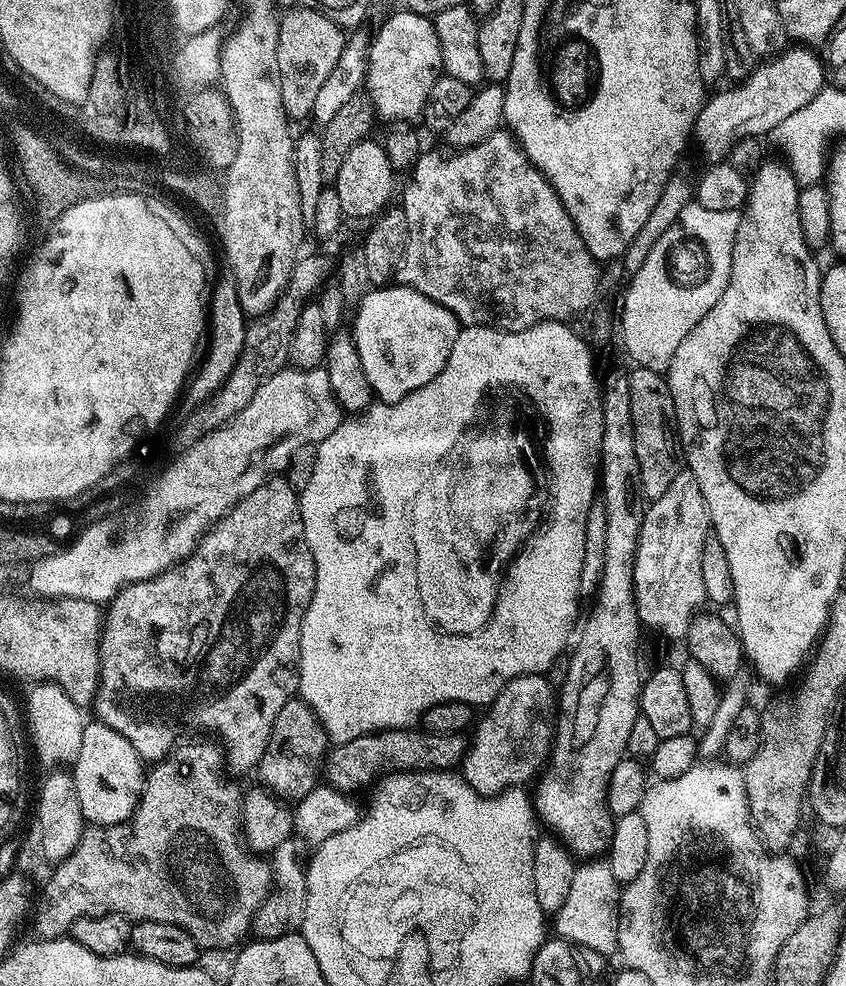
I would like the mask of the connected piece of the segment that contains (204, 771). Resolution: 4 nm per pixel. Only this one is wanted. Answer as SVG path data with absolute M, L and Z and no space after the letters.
M181 743L179 747L169 752L163 760L153 767L156 768L153 772L151 769L147 773L144 792L140 796L140 805L137 806L136 813L129 820L125 820L122 824L85 827L78 846L74 846L74 854L70 854L70 858L63 860L57 868L51 869L50 875L52 877L45 882L44 889L41 892L39 889L38 899L34 904L34 915L31 917L31 920L33 919L32 924L36 927L37 937L40 940L59 940L65 934L71 933L72 924L78 922L78 918L101 916L111 912L119 916L125 916L129 922L137 920L170 922L174 926L186 930L190 934L190 938L194 938L197 948L201 950L232 947L232 949L235 949L245 939L243 936L247 937L249 935L256 912L262 906L262 902L267 898L268 893L272 891L272 870L267 859L249 853L245 841L242 839L242 792L239 792L227 780L229 777L226 775L226 761L221 749L215 743L212 743L213 745L188 743Z

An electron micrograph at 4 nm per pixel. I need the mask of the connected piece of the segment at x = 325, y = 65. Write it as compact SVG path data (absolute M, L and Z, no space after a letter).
M289 8L280 16L278 30L278 78L282 90L282 106L289 121L312 116L318 90L342 55L346 32L335 24L333 17L319 8Z

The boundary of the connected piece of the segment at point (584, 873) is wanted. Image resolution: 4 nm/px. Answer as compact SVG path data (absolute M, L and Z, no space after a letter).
M590 860L581 863L571 879L569 897L555 913L555 932L561 939L569 940L592 949L601 956L608 958L615 955L617 946L617 922L621 887L614 876L609 863L602 860Z

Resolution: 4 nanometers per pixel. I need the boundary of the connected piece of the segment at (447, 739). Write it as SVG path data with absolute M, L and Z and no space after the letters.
M392 728L387 732L367 732L344 744L336 744L325 755L322 776L327 787L345 794L356 794L359 788L368 788L387 772L406 772L410 768L452 768L463 765L468 755L470 740L465 733L438 734L412 728Z

